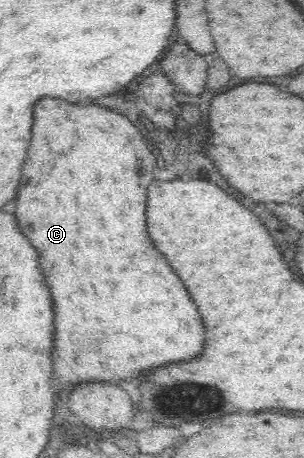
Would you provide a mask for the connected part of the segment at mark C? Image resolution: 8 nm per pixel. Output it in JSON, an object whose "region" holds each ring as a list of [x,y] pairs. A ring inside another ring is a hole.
{"region":[[[40,99],[34,109],[34,127],[32,127],[32,145],[28,149],[28,157],[24,161],[24,173],[18,189],[16,201],[16,219],[22,233],[30,239],[30,243],[40,251],[40,267],[44,279],[52,291],[54,313],[56,313],[56,335],[54,335],[53,383],[55,391],[60,395],[70,395],[80,383],[114,383],[114,381],[138,381],[138,377],[146,371],[168,363],[184,363],[194,359],[204,351],[204,323],[200,319],[198,307],[194,305],[190,293],[186,291],[182,279],[168,265],[164,255],[156,251],[152,239],[146,229],[146,187],[152,183],[156,158],[150,152],[149,146],[142,139],[140,130],[134,127],[132,117],[124,117],[116,111],[96,105],[74,105],[62,99]]]}

